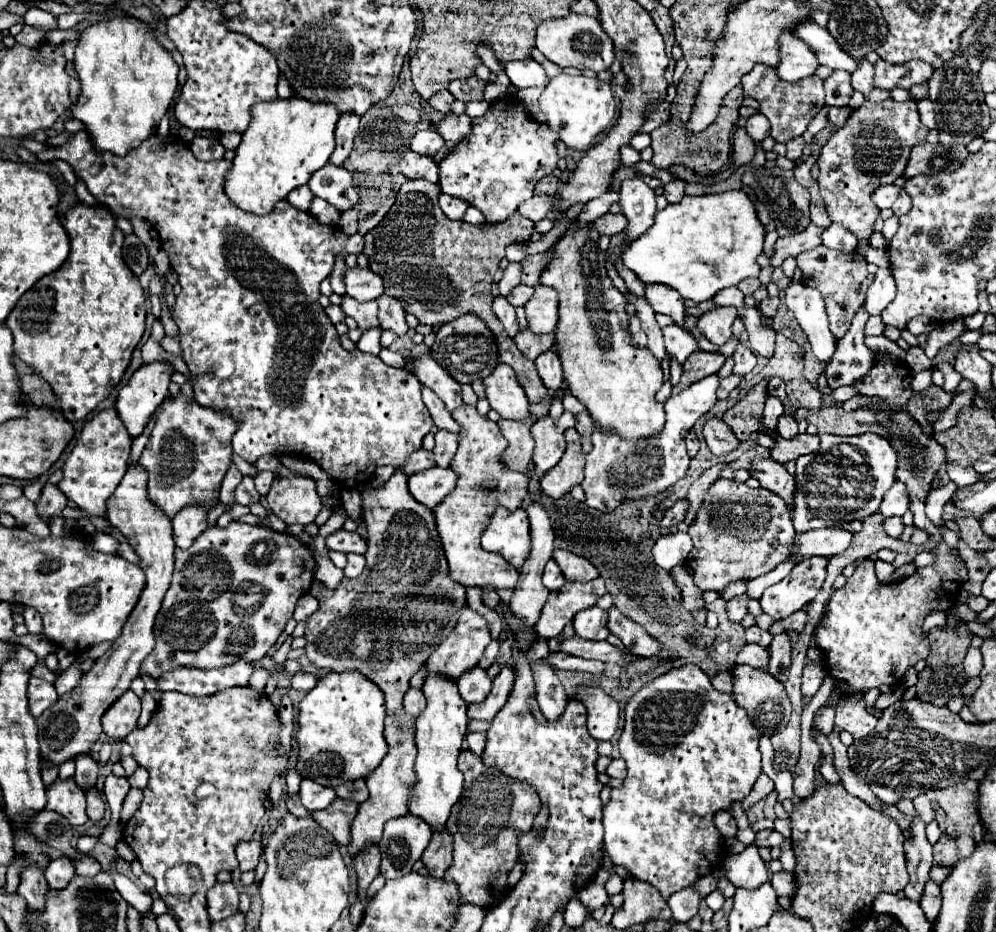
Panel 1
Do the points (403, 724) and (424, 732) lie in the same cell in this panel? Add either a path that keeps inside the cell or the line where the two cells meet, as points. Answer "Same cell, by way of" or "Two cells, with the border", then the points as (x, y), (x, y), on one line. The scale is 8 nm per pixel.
Two cells, with the border (409, 810), (409, 802), (411, 801), (416, 782), (414, 769), (417, 757), (417, 745), (414, 739), (416, 719)

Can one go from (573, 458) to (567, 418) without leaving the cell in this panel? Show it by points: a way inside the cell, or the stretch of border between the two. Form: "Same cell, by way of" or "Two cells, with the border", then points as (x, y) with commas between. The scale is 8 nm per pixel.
Two cells, with the border (541, 475), (559, 463), (566, 448), (565, 430), (575, 427)

